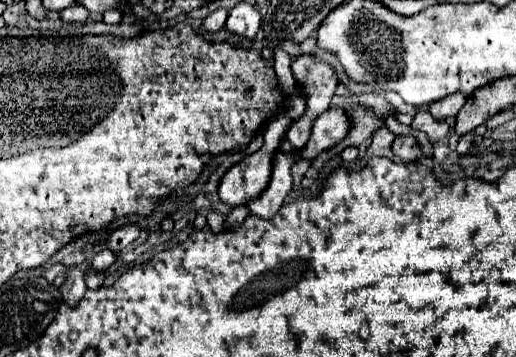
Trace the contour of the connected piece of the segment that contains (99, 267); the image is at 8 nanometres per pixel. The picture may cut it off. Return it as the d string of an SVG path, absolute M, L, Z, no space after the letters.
M103 251L93 259L93 269L95 271L107 271L115 263L115 255L111 251Z

